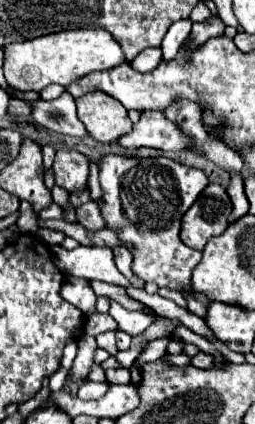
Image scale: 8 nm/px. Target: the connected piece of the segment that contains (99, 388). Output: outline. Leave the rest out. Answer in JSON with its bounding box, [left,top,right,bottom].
[78,381,108,401]

